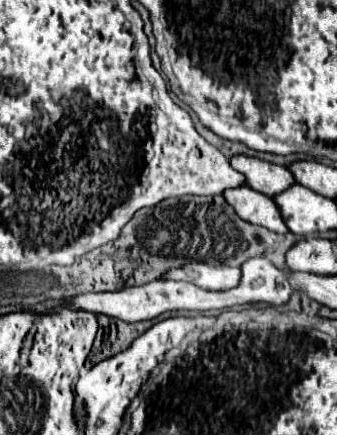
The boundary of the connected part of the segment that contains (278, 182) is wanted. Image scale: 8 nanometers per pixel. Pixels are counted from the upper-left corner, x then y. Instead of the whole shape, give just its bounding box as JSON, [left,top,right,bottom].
[231,156,295,198]

